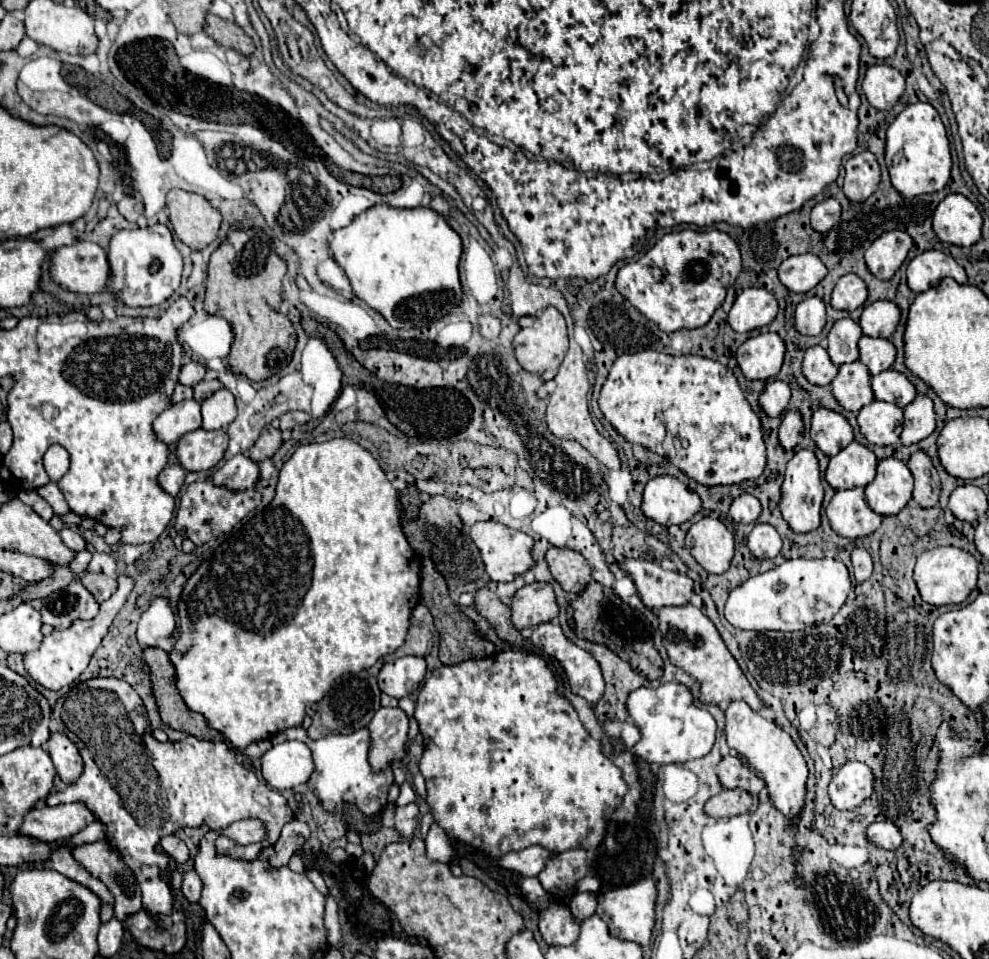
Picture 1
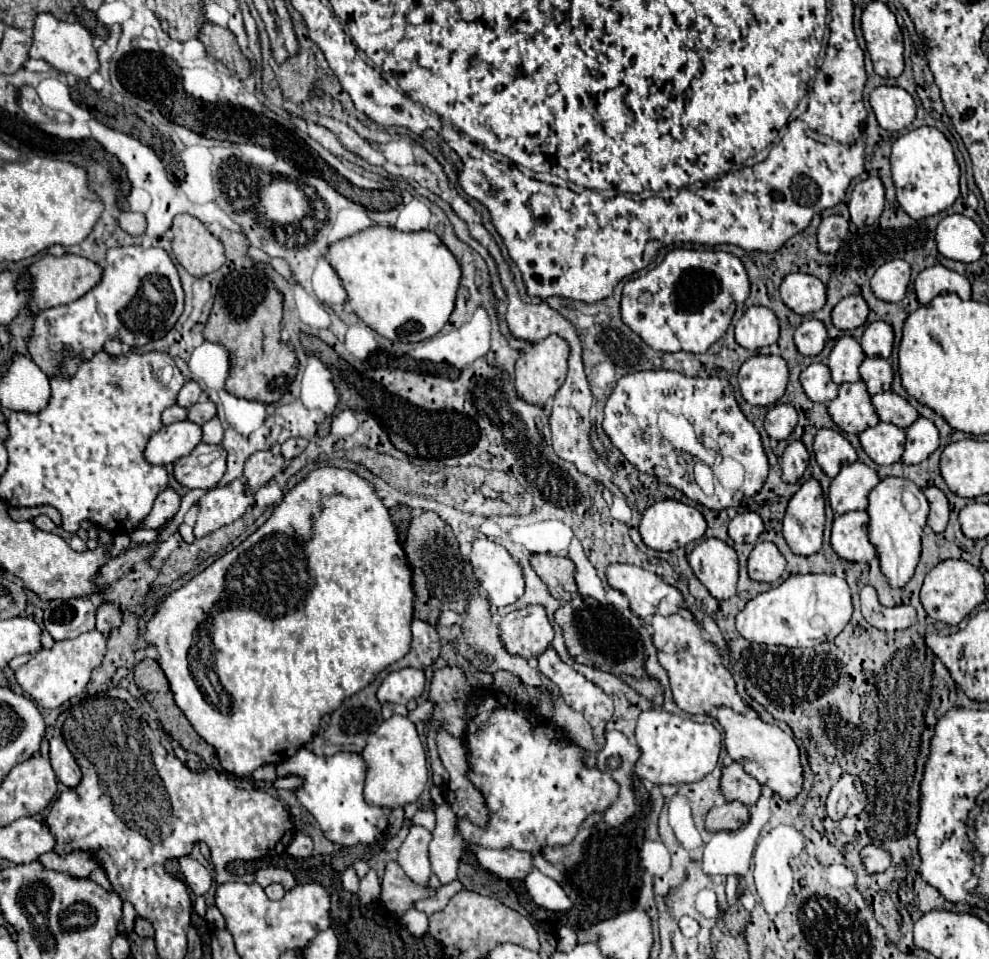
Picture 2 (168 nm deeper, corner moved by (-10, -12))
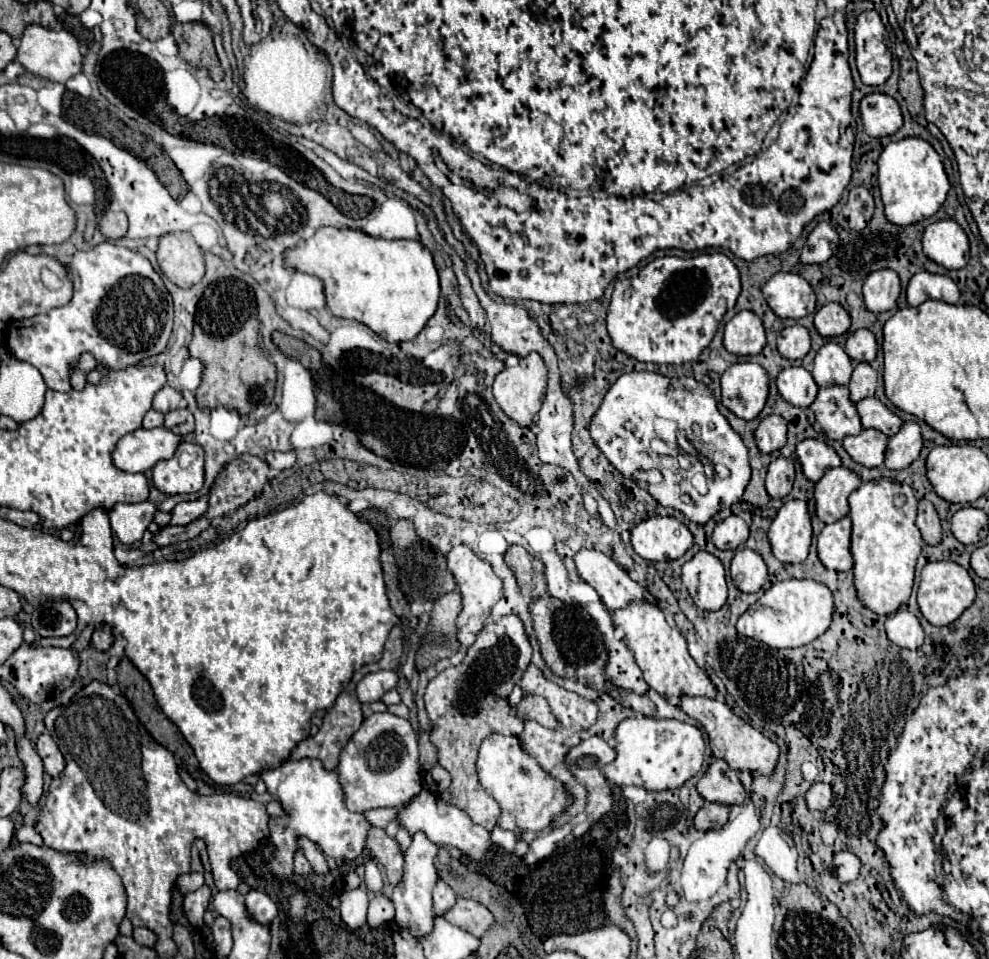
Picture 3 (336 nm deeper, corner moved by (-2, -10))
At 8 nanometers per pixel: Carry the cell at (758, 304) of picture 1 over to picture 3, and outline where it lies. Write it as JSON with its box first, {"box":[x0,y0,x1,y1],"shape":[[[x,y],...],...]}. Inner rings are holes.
{"box":[723,312,765,356],"shape":[[[737,312],[727,324],[725,324],[725,338],[723,346],[727,352],[737,356],[755,356],[765,346],[765,330],[761,320],[749,312]]]}

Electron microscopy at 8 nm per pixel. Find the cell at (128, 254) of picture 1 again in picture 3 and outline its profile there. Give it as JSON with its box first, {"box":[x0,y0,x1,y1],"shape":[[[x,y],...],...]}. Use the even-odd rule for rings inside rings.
{"box":[5,242,173,392],"shape":[[[103,242],[87,252],[75,252],[67,264],[67,278],[73,284],[73,298],[69,304],[33,318],[15,320],[5,328],[5,348],[17,360],[35,366],[41,372],[47,388],[69,392],[71,384],[67,364],[71,364],[73,356],[81,356],[83,352],[91,352],[97,358],[97,368],[87,374],[87,384],[99,384],[109,372],[137,366],[139,362],[161,354],[167,348],[173,326],[173,300],[161,276],[153,270],[145,256],[125,246]]]}

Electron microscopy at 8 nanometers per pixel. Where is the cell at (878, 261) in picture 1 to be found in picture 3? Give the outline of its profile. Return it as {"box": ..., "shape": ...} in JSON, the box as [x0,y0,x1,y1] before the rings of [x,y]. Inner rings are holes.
{"box":[863,270,901,314],"shape":[[[877,270],[871,272],[863,284],[863,300],[865,308],[873,314],[885,312],[895,308],[895,302],[899,298],[901,286],[899,276],[893,270]]]}

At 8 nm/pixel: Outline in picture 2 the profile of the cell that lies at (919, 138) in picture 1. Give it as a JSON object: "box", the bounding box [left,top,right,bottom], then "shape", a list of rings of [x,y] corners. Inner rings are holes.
{"box":[891,126,959,220],"shape":[[[921,126],[893,142],[891,174],[901,208],[915,220],[939,214],[959,196],[959,164],[951,142],[933,126]]]}

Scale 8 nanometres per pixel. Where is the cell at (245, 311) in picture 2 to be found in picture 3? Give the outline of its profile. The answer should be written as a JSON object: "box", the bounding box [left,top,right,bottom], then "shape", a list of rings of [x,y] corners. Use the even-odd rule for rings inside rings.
{"box":[189,278,275,416],"shape":[[[235,278],[219,280],[207,286],[203,298],[199,300],[199,308],[195,314],[195,328],[193,328],[193,340],[189,344],[189,354],[193,358],[199,358],[205,366],[201,374],[201,384],[195,392],[197,406],[199,408],[217,408],[223,406],[227,410],[237,410],[239,416],[251,414],[259,404],[271,404],[273,392],[275,392],[275,364],[271,364],[263,350],[259,348],[259,322],[257,322],[257,306],[255,306],[255,294],[253,290],[243,282]]]}

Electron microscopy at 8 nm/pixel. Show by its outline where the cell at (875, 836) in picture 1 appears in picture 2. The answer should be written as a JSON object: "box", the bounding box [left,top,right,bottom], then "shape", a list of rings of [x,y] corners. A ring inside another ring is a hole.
{"box":[861,844,891,874],"shape":[[[869,844],[861,850],[861,858],[871,874],[885,872],[891,866],[891,854],[881,844]]]}

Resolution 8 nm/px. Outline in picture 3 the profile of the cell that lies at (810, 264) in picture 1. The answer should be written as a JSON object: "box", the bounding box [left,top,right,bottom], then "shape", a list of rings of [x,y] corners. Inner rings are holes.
{"box":[763,272,815,318],"shape":[[[777,272],[765,286],[763,296],[779,318],[803,318],[815,312],[815,294],[811,284],[797,274]]]}

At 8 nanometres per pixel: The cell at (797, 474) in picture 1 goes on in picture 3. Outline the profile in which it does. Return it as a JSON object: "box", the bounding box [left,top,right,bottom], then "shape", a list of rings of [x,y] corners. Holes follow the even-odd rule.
{"box":[767,500,811,564],"shape":[[[789,500],[777,512],[767,532],[771,552],[779,562],[799,564],[807,558],[811,546],[811,518],[807,504]]]}

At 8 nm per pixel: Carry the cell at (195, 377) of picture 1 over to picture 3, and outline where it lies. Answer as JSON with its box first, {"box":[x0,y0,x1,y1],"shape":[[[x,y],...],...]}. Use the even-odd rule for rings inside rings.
{"box":[153,386,183,414],"shape":[[[163,386],[163,388],[155,394],[155,398],[153,398],[153,410],[167,414],[167,412],[179,408],[181,398],[183,398],[183,396],[181,396],[177,390],[173,390],[171,386]]]}

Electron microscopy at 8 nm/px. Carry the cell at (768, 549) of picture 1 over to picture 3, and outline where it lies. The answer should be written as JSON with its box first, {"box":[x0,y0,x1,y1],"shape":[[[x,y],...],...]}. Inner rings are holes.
{"box":[731,548,769,594],"shape":[[[741,548],[731,560],[731,578],[737,590],[753,594],[763,588],[763,584],[769,580],[769,574],[763,558],[757,552]]]}

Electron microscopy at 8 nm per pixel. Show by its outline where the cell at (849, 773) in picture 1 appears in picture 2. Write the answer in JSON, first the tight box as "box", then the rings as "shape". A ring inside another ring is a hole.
{"box":[825,774,867,820],"shape":[[[845,774],[831,788],[825,806],[827,806],[829,818],[833,820],[859,816],[867,806],[867,786],[857,776]]]}

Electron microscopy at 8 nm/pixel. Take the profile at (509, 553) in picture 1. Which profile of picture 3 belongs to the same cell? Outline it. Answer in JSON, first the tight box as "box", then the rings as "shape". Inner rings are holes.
{"box":[415,544,503,730],"shape":[[[461,544],[461,546],[451,548],[451,552],[447,554],[447,568],[449,568],[451,574],[453,574],[455,584],[459,586],[461,600],[463,600],[463,608],[461,608],[461,612],[459,612],[459,616],[457,616],[457,640],[459,640],[461,648],[459,648],[459,652],[453,654],[451,658],[439,660],[435,666],[431,666],[431,668],[427,668],[427,670],[423,670],[423,672],[419,674],[419,686],[417,686],[417,692],[415,692],[415,702],[417,702],[417,710],[419,710],[419,724],[421,724],[423,730],[431,730],[431,728],[433,728],[433,724],[431,724],[427,712],[425,712],[425,704],[423,704],[423,694],[425,694],[427,682],[429,682],[431,678],[435,678],[443,668],[455,666],[455,664],[459,664],[459,662],[463,660],[467,648],[475,642],[477,634],[479,634],[481,628],[487,624],[489,614],[491,614],[491,608],[493,608],[495,602],[499,600],[499,596],[503,596],[503,594],[501,594],[501,580],[493,574],[493,568],[491,568],[487,562],[479,560],[479,558],[471,552],[471,548],[467,548],[467,546]]]}

